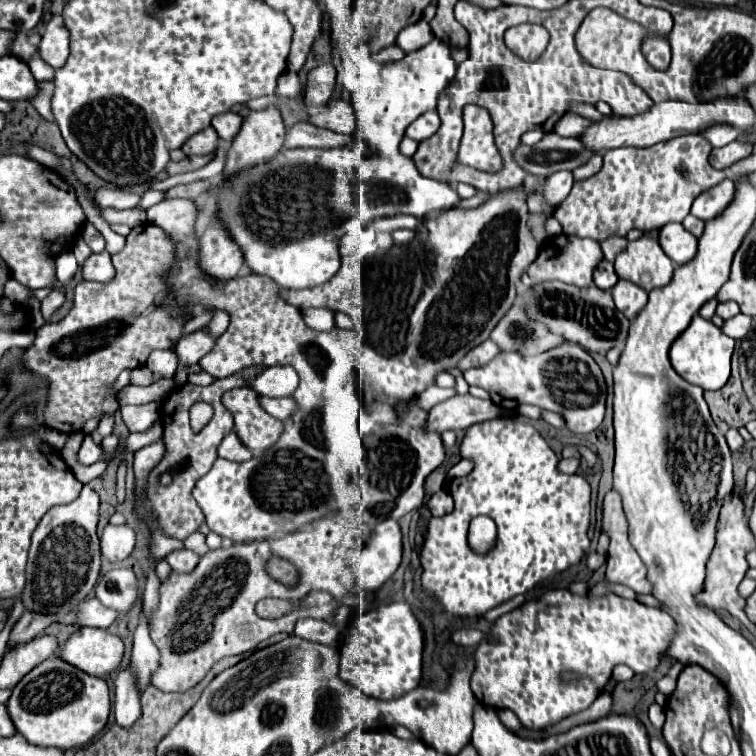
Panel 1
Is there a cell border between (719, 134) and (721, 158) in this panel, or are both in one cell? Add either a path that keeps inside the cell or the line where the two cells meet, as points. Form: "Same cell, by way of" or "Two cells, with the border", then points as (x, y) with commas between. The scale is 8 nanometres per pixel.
Two cells, with the border (713, 148), (725, 147), (726, 145), (732, 143), (732, 141), (742, 139)

